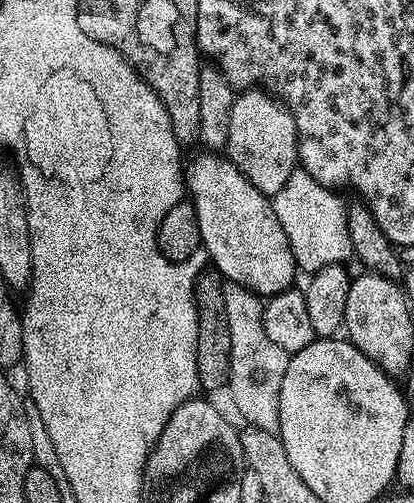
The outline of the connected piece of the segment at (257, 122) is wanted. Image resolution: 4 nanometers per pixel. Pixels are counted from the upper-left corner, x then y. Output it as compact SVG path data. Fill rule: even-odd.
M243 89L233 101L233 113L229 117L229 141L225 148L226 158L230 159L261 193L273 197L281 193L281 185L300 166L299 134L293 121L293 113L281 100L276 99L266 89Z

